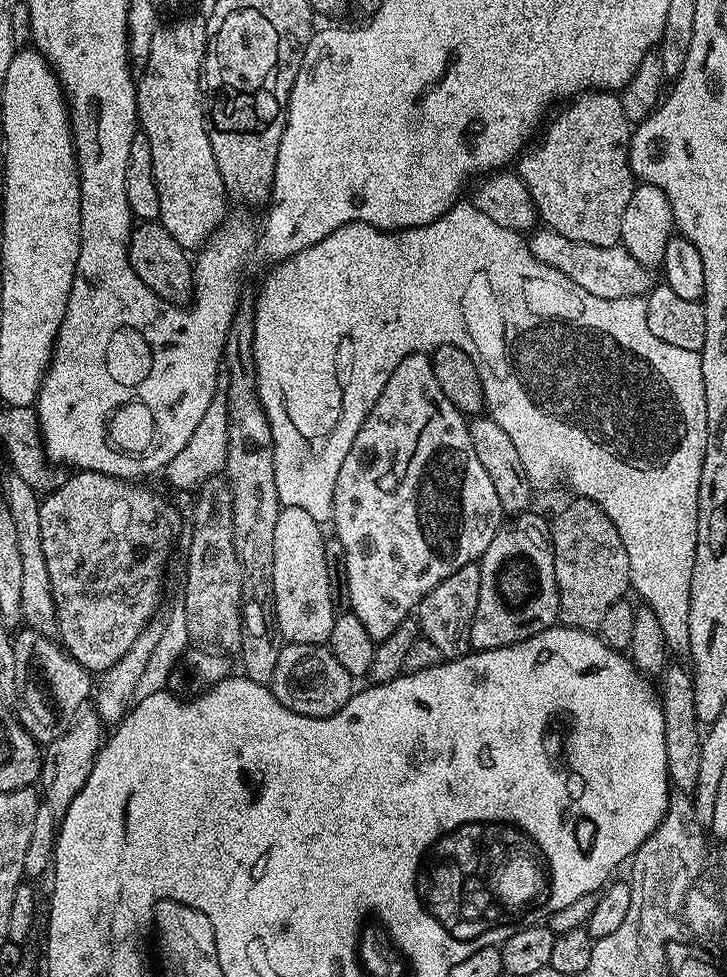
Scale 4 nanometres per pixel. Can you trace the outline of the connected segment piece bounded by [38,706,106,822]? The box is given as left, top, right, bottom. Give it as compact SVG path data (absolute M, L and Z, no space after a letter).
M85 706L78 710L66 734L62 734L53 744L43 749L38 784L42 789L43 799L50 806L56 821L64 819L70 802L74 802L78 790L86 786L86 778L90 778L90 770L94 770L94 762L98 758L105 739L106 728L100 715L97 714L95 707Z

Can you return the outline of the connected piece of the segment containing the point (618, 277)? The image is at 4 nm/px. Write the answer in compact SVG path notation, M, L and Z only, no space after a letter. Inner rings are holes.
M544 226L531 233L527 241L528 249L546 266L566 274L572 282L578 282L582 290L590 294L598 294L598 298L626 298L627 296L644 296L654 287L653 273L635 260L623 246L615 248L599 248L586 242L568 240L562 234L553 232ZM541 231L541 232L540 232Z

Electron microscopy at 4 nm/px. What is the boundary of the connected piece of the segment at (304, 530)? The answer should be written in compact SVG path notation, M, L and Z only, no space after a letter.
M290 506L289 508L281 507L278 514L278 523L274 525L274 602L276 603L276 626L280 629L280 635L289 644L321 644L327 645L330 638L331 628L337 617L337 613L332 608L332 598L334 588L333 581L330 579L329 570L326 564L326 558L323 556L324 542L326 539L325 533L320 533L322 526L314 518L310 518L310 514L306 514L306 510L298 510L298 506Z

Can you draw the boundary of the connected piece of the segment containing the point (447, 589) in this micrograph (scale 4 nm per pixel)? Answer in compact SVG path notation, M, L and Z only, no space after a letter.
M479 563L462 566L462 570L454 570L450 578L442 578L430 594L426 594L414 613L418 621L423 639L434 642L438 646L441 657L455 658L467 656L472 648L470 630L474 622L474 610L478 610L478 590L482 590Z

